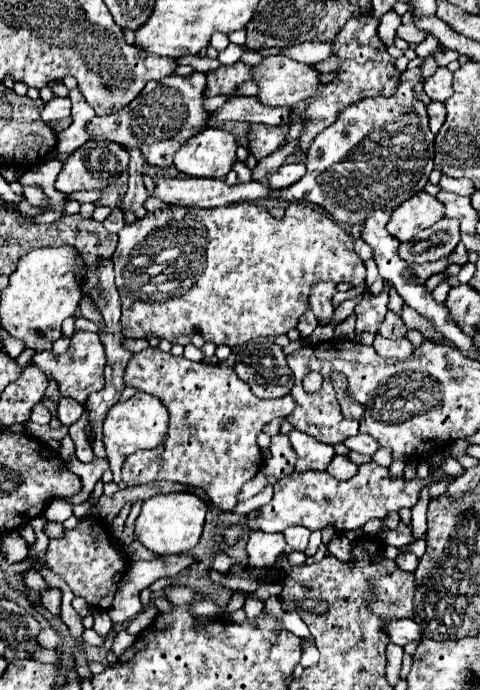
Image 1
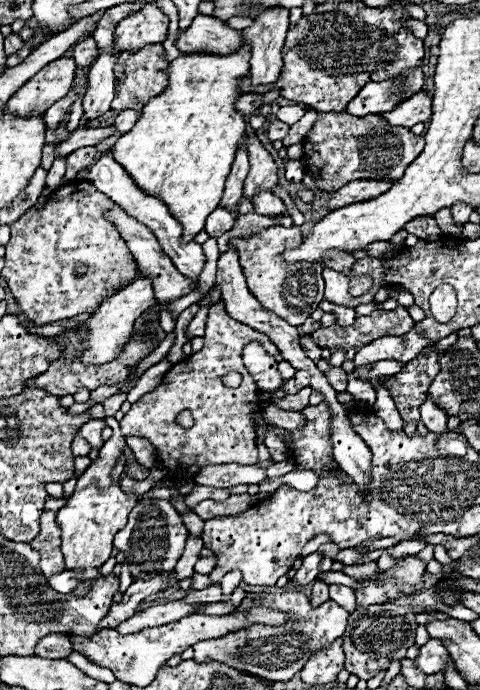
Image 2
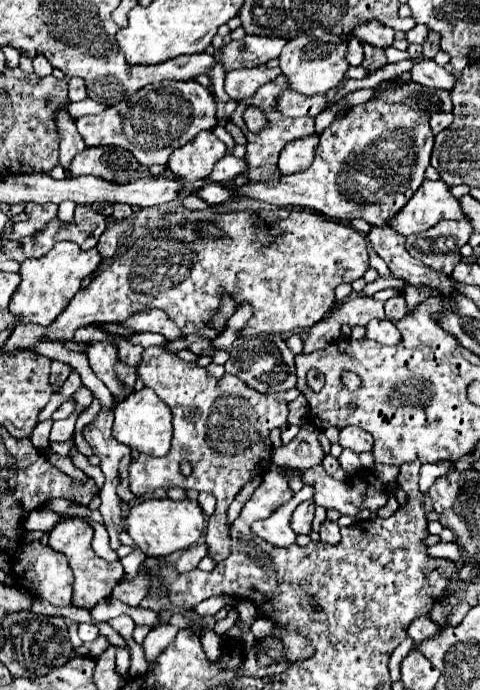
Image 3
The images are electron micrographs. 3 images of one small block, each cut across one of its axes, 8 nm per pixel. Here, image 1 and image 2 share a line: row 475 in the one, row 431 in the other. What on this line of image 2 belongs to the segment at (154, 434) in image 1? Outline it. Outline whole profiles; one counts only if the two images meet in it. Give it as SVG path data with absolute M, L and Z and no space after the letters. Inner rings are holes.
M106 417L104 420L113 430L113 434L100 448L98 458L92 460L92 464L78 476L78 484L72 498L64 508L60 508L56 518L58 524L62 526L62 554L66 560L66 568L84 570L84 582L74 592L84 592L84 588L88 588L88 580L92 580L98 568L110 558L112 536L120 532L120 528L124 528L124 524L128 522L130 510L138 502L136 494L128 494L120 488L120 480L110 478L112 468L116 466L116 460L124 454L128 444L126 444L126 438L122 436L119 422L114 417Z

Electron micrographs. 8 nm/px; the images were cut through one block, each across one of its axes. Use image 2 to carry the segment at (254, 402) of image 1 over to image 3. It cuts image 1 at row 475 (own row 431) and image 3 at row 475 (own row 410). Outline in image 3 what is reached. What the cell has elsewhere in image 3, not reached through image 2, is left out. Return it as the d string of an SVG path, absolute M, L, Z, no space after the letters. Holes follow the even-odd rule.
M150 346L142 352L138 376L144 386L152 388L170 406L174 438L166 456L154 458L140 454L134 462L130 462L130 490L134 496L140 496L158 488L168 490L182 486L196 492L204 490L214 494L218 502L208 520L206 546L208 556L214 562L226 560L230 556L230 532L226 518L228 506L246 482L268 470L272 458L272 442L268 434L272 428L286 424L288 402L292 402L300 392L292 388L286 392L260 394L232 374L214 378L206 372L206 368L200 368L196 362L184 362L162 346ZM182 460L192 464L192 474L188 478L180 474Z

